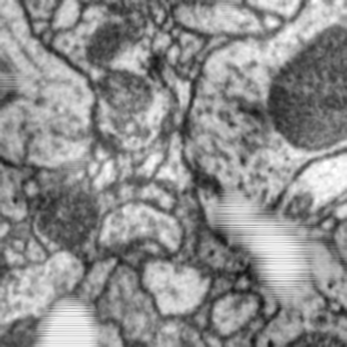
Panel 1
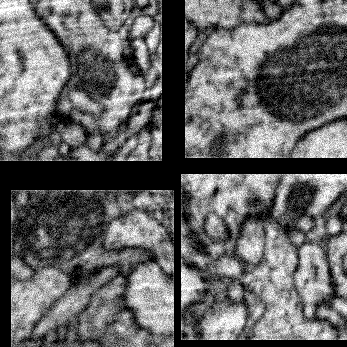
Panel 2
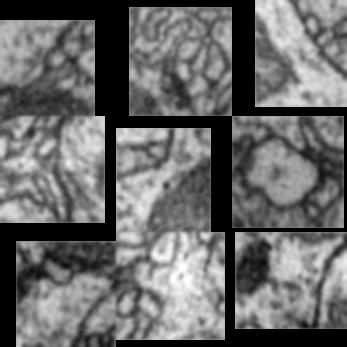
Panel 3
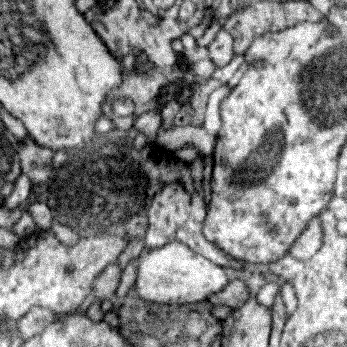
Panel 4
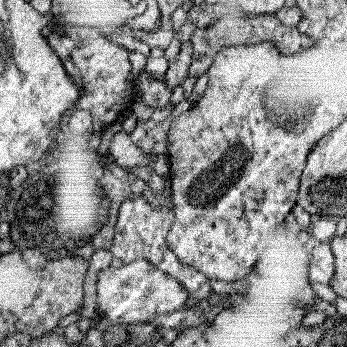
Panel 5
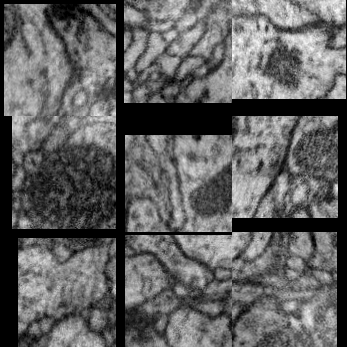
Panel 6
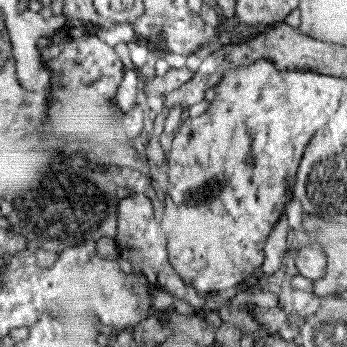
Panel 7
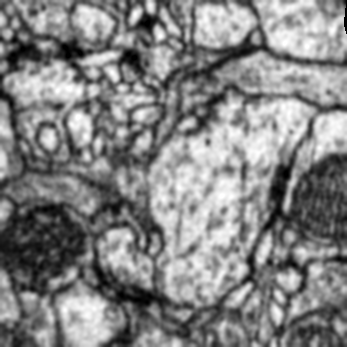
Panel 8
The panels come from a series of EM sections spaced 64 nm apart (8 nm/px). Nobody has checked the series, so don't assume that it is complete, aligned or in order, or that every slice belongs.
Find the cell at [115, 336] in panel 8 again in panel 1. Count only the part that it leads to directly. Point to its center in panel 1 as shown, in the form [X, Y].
[178, 290]

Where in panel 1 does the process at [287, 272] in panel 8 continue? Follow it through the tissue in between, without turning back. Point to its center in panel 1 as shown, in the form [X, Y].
[333, 280]

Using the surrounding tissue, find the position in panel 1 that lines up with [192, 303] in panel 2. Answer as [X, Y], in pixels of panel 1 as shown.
[188, 308]

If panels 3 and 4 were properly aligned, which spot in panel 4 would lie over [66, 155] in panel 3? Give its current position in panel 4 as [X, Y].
[230, 135]

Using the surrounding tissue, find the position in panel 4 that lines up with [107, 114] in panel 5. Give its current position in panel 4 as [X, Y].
[146, 96]

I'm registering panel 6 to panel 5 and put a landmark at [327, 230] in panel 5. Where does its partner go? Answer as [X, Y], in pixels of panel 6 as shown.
[308, 193]

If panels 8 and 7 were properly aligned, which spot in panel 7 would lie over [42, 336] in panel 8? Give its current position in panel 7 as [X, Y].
[58, 300]

